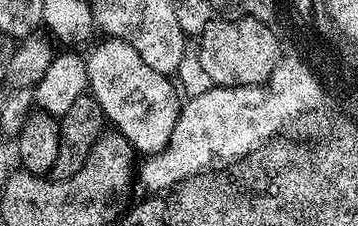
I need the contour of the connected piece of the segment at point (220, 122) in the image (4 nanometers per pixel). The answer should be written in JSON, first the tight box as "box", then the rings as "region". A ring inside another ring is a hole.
{"box":[139,59,317,194],"region":[[[283,59],[276,76],[273,76],[272,84],[265,92],[260,88],[253,89],[252,86],[229,92],[220,86],[209,86],[206,89],[206,92],[182,103],[175,130],[171,130],[171,138],[165,149],[146,155],[142,164],[140,161],[139,176],[141,172],[141,184],[146,188],[146,193],[161,194],[164,188],[176,189],[177,185],[193,176],[212,174],[242,160],[255,140],[272,135],[278,128],[288,127],[289,122],[299,118],[303,104],[317,98],[317,86],[305,68],[293,60]],[[276,96],[278,102],[271,103]]]}

